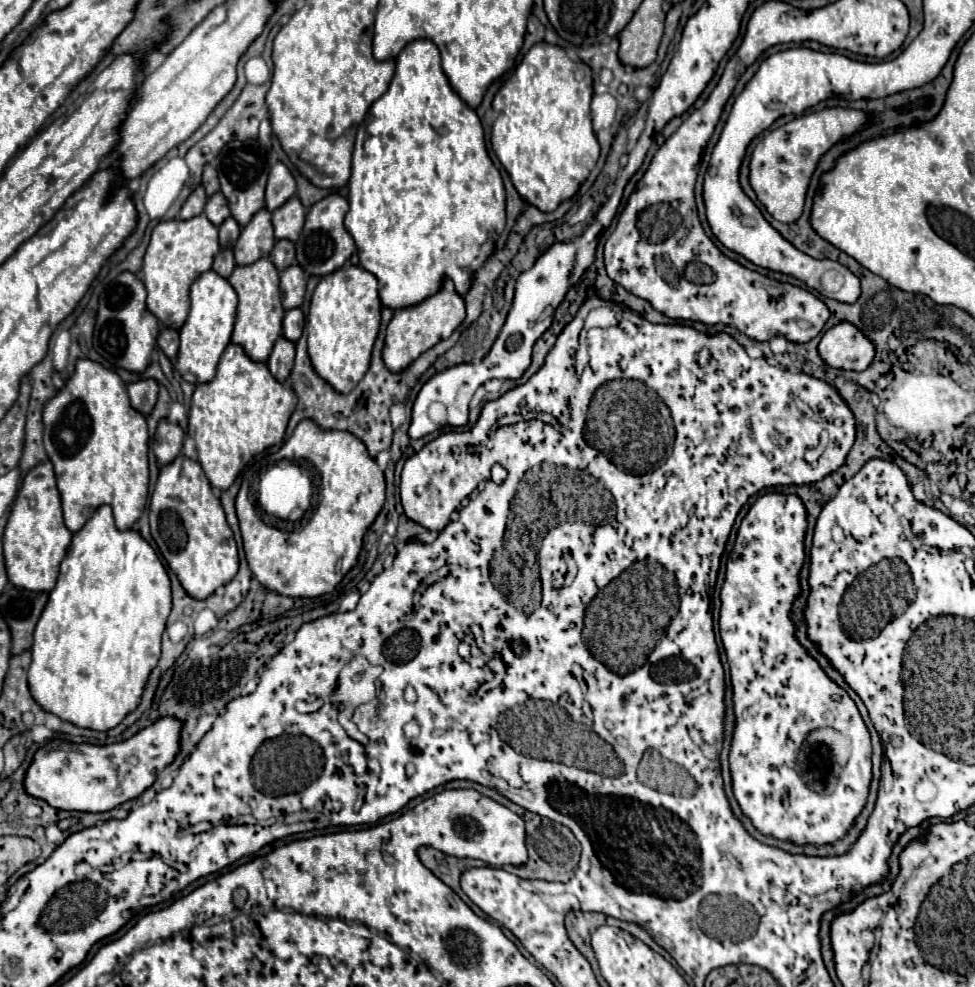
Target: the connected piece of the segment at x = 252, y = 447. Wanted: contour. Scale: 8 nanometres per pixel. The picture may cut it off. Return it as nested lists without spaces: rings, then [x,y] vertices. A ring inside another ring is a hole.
[[[229,344],[215,378],[195,388],[189,410],[189,436],[195,440],[197,460],[209,484],[227,490],[255,454],[279,444],[295,404],[297,396],[287,384],[277,384],[265,364],[253,362],[241,346]]]

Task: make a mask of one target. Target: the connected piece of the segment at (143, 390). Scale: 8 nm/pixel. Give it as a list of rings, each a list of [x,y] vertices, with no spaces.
[[[139,380],[139,382],[131,382],[127,386],[127,394],[131,400],[131,406],[141,412],[143,416],[149,416],[155,408],[157,402],[157,382],[155,380]]]

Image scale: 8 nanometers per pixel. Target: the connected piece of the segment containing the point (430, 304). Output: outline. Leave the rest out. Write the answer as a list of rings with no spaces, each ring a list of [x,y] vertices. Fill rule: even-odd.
[[[445,280],[443,288],[425,302],[411,308],[395,310],[393,320],[389,322],[385,334],[385,346],[383,346],[385,366],[395,374],[405,372],[423,352],[433,348],[443,338],[449,338],[451,332],[463,322],[463,318],[465,318],[465,304],[463,298],[455,292],[451,280]]]

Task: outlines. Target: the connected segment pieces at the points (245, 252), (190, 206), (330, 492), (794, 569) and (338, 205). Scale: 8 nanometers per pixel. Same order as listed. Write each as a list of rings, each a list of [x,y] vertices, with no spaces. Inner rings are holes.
[[[263,208],[241,230],[241,236],[233,248],[237,266],[249,266],[259,258],[269,256],[269,252],[273,250],[275,236],[273,236],[273,226],[269,224],[269,216],[271,212]]]
[[[199,186],[191,192],[191,196],[187,198],[187,202],[183,204],[181,212],[179,212],[179,218],[181,220],[189,220],[189,218],[195,218],[203,212],[205,208],[205,202],[207,202],[207,196],[205,196],[205,190]]]
[[[301,420],[293,436],[279,448],[279,452],[266,455],[263,460],[251,463],[243,471],[235,509],[249,570],[261,582],[261,586],[283,596],[317,598],[327,592],[333,592],[333,588],[343,580],[343,576],[357,564],[363,546],[363,536],[375,522],[384,504],[384,473],[379,470],[377,462],[365,452],[361,440],[357,440],[357,436],[349,432],[321,430],[311,420]],[[299,458],[313,462],[315,468],[321,472],[321,502],[317,510],[313,514],[307,512],[297,522],[275,522],[261,510],[257,512],[253,503],[249,502],[249,479],[252,479],[249,475],[254,475],[254,479],[259,478],[263,461],[272,468],[277,461],[298,461]],[[261,520],[265,524],[261,524]],[[267,524],[273,528],[269,528]],[[341,560],[343,566],[339,566]]]
[[[767,492],[751,504],[737,530],[733,546],[737,558],[727,562],[725,584],[721,588],[719,636],[727,654],[733,686],[735,728],[729,752],[733,796],[739,802],[741,812],[761,834],[777,840],[789,840],[797,846],[823,846],[847,836],[855,818],[861,814],[867,802],[873,774],[869,730],[855,702],[821,670],[821,666],[805,652],[797,638],[793,638],[793,622],[789,614],[793,600],[799,594],[799,570],[805,560],[805,530],[807,512],[801,498],[795,494]],[[817,728],[835,728],[843,736],[851,738],[853,744],[851,758],[843,766],[835,792],[829,792],[829,798],[819,796],[815,790],[811,790],[795,770],[797,750],[801,748],[801,742],[805,742],[807,734]]]
[[[331,194],[331,196],[323,198],[321,202],[317,202],[309,208],[303,232],[301,232],[299,240],[295,242],[297,262],[305,270],[305,274],[309,274],[309,276],[327,276],[327,274],[339,270],[341,266],[345,266],[345,262],[355,252],[355,242],[343,226],[343,218],[345,218],[347,210],[349,210],[349,204],[339,194]]]

